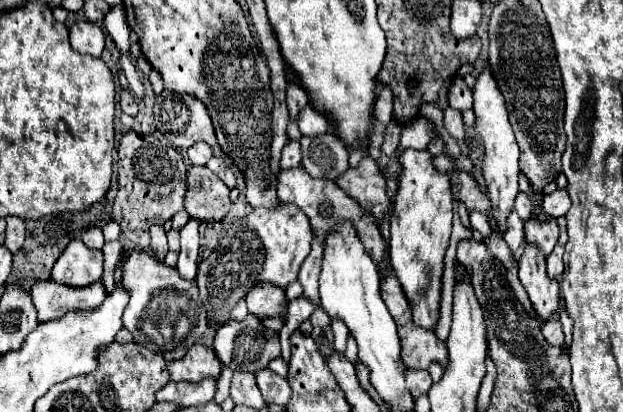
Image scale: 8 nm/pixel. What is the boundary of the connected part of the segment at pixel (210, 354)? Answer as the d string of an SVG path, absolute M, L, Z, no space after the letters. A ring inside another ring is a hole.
M194 344L184 358L170 362L168 370L174 382L200 382L204 378L218 378L222 362L216 358L212 348Z

